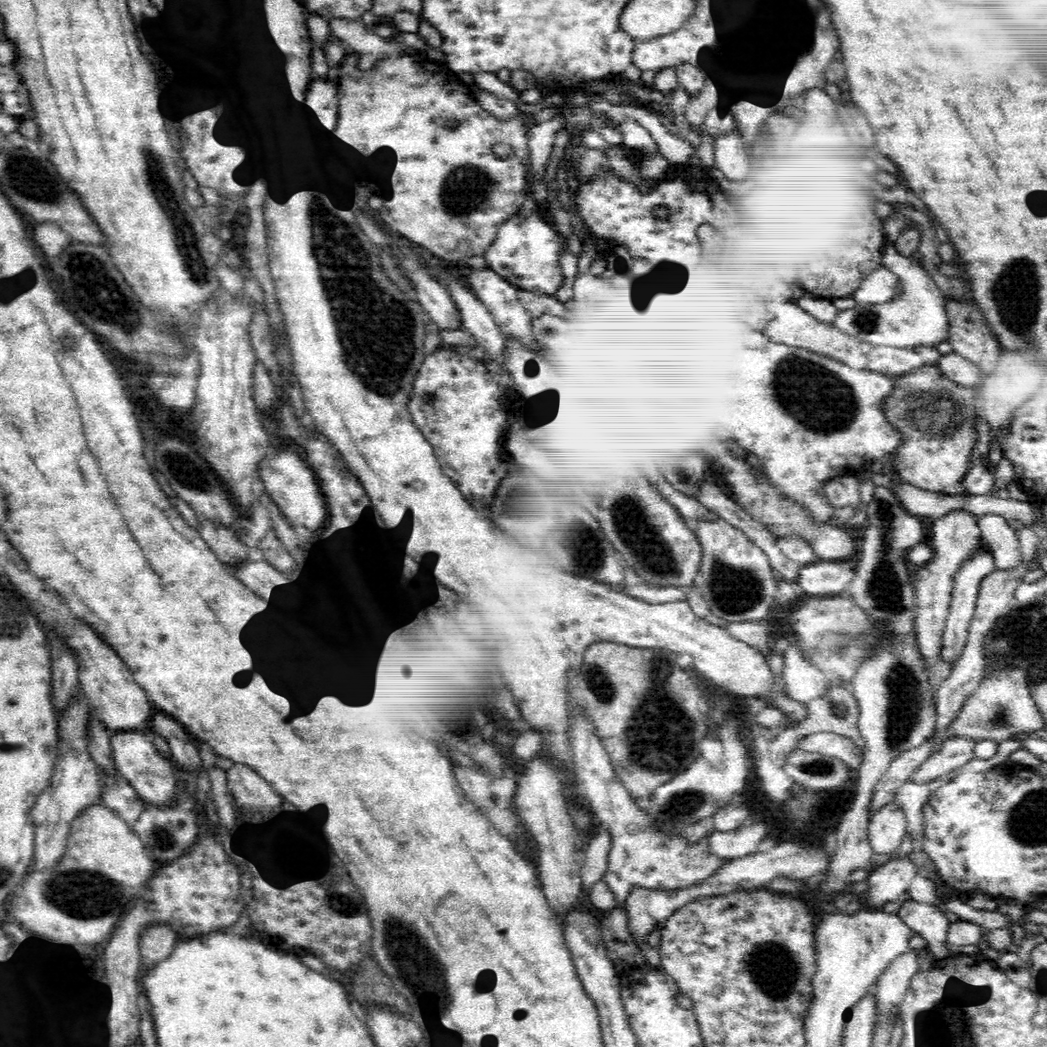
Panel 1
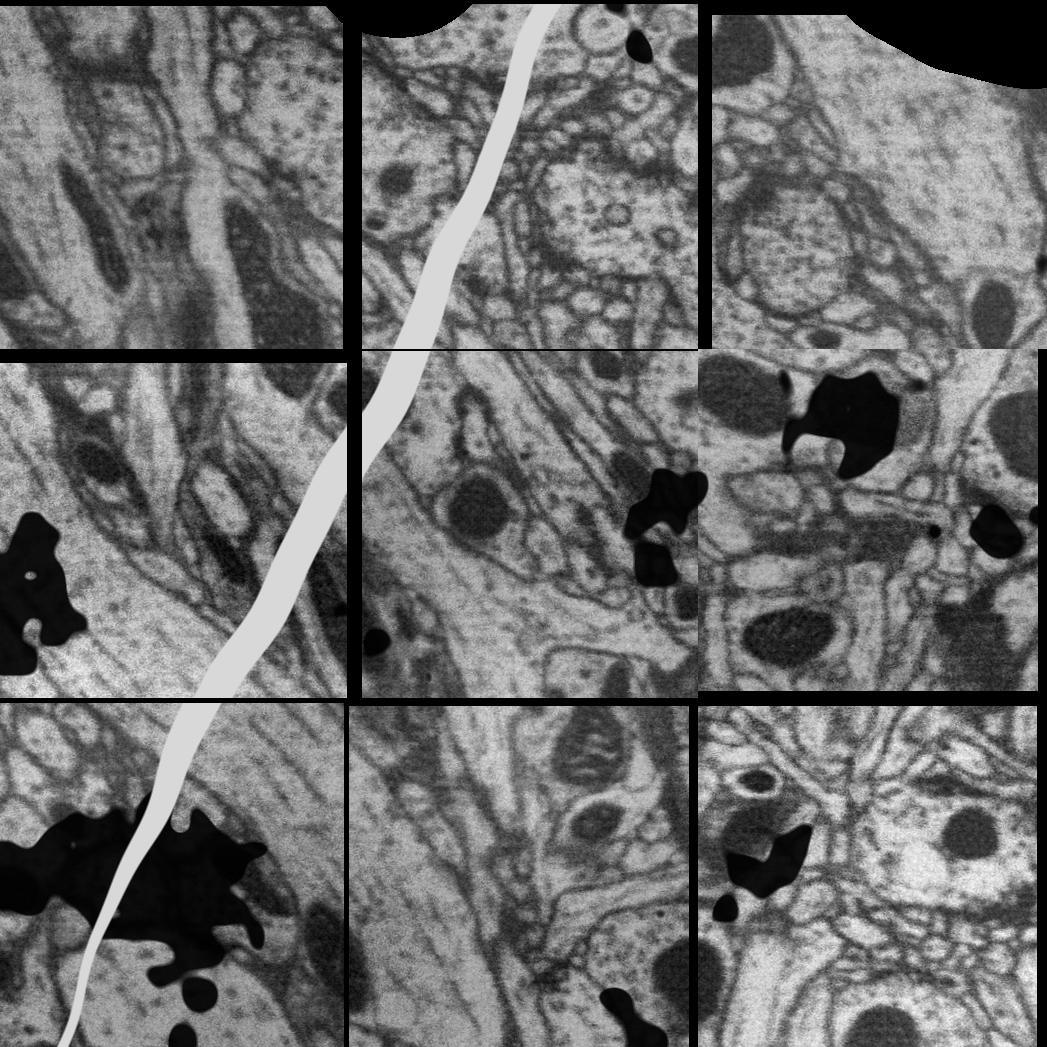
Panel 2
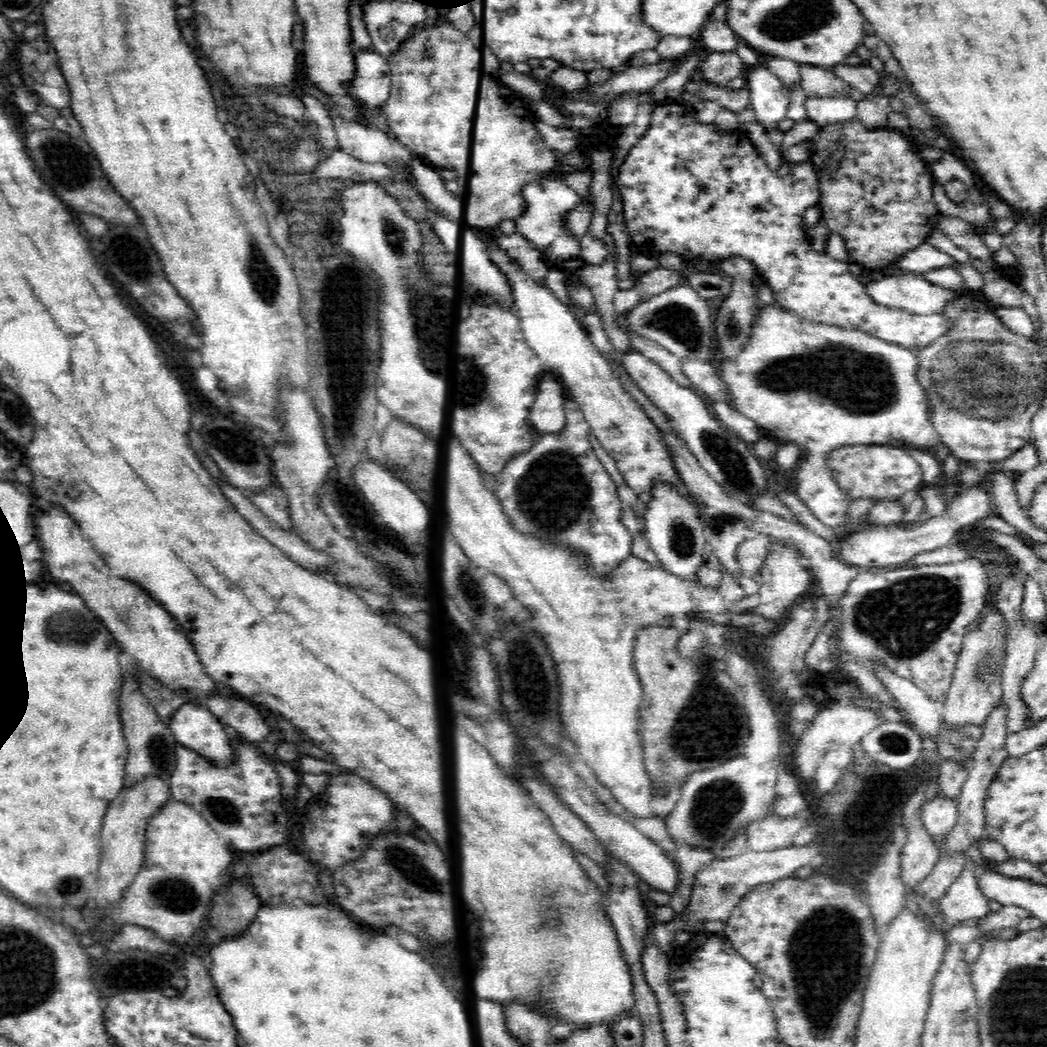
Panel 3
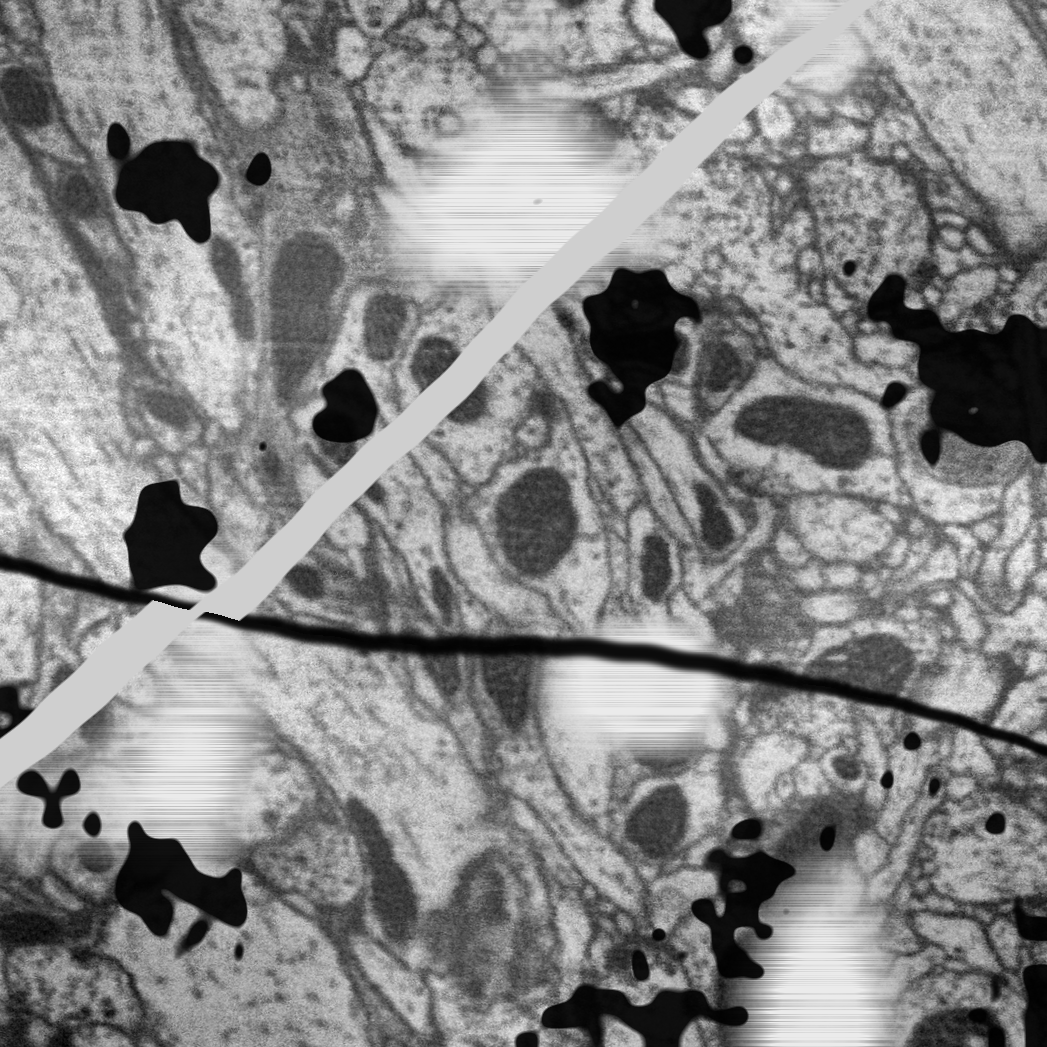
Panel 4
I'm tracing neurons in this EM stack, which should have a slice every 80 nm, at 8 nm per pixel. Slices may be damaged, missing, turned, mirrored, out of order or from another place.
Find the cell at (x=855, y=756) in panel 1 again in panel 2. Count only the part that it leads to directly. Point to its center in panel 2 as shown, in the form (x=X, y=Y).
(x=749, y=754)

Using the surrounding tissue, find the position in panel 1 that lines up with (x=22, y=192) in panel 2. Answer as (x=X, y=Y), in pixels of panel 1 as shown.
(x=114, y=204)

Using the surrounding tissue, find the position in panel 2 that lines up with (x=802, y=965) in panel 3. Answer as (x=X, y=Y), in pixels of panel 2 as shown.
(x=662, y=995)

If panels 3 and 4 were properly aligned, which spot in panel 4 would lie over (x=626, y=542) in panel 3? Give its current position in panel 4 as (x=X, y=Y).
(x=602, y=579)

